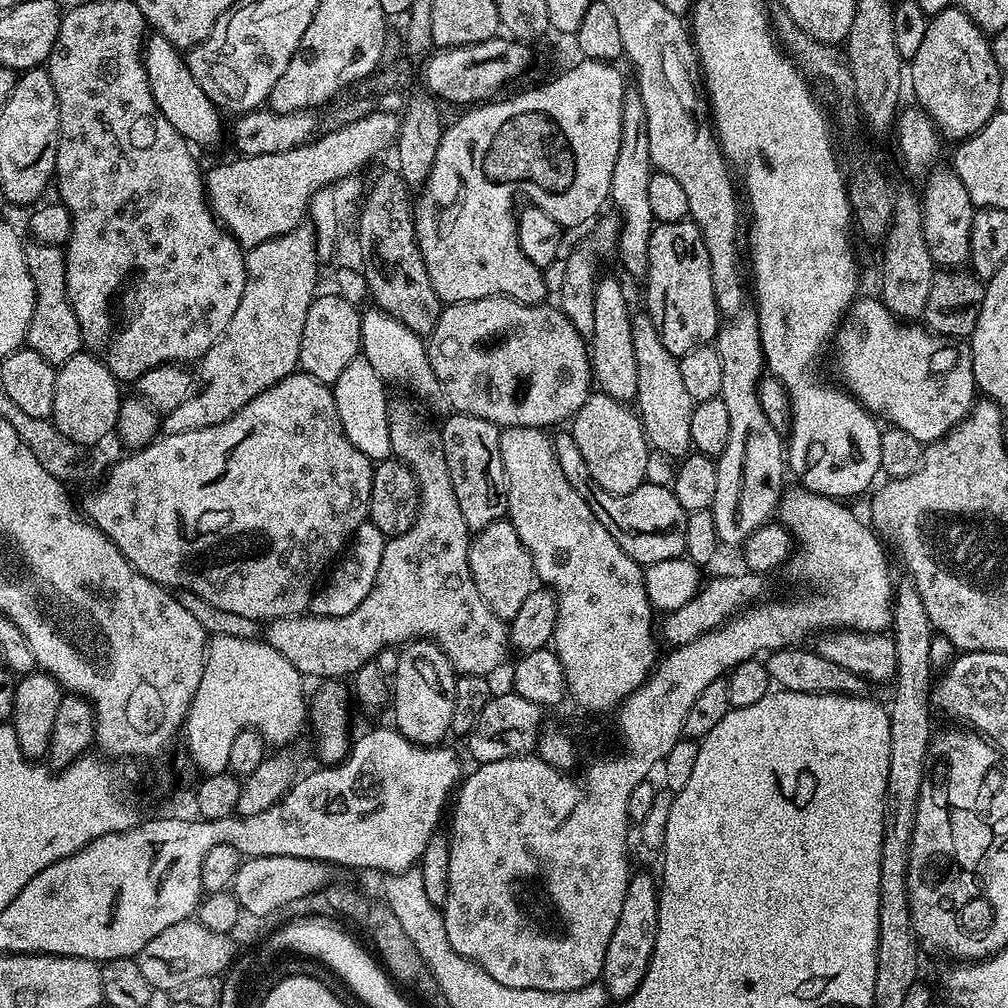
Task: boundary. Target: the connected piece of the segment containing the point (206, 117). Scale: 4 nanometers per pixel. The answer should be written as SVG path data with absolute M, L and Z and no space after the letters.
M152 34L144 41L144 69L150 82L150 90L154 94L154 102L162 110L166 122L178 130L185 140L193 145L216 144L220 140L221 109L213 104L212 99L194 82L194 74L190 74L188 61L181 49L167 40L165 36Z

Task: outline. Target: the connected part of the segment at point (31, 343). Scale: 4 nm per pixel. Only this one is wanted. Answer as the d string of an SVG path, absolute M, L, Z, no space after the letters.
M25 243L26 266L34 282L34 314L28 327L27 347L34 351L53 366L65 364L74 354L82 351L80 339L80 323L74 314L72 304L68 300L66 290L66 262L64 253L57 245Z

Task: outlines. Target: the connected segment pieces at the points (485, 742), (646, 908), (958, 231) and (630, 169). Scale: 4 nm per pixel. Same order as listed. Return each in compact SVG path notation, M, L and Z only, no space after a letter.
M505 690L504 693L493 695L492 701L482 710L478 722L474 722L474 730L466 737L468 752L476 759L477 765L498 762L502 758L514 758L535 753L536 744L544 720L545 709L534 702L526 702L517 692Z
M648 872L629 875L626 886L626 902L622 902L622 914L618 914L618 926L614 926L614 938L610 938L610 946L606 946L606 958L602 983L605 993L614 998L613 1001L629 1000L638 986L642 986L642 978L646 978L646 970L650 966L650 958L654 956L656 941L656 909L660 903L658 880Z
M933 167L927 173L928 181L924 184L922 234L934 264L944 270L956 270L969 263L970 222L974 205L966 186L962 186L959 174L953 172L951 167L940 167Z
M635 90L624 93L622 102L622 138L618 142L618 162L614 162L614 178L610 193L611 207L616 207L620 221L618 257L632 276L643 277L648 270L650 234L654 227L650 210L650 178L653 174L650 158L650 134L646 134L646 108Z

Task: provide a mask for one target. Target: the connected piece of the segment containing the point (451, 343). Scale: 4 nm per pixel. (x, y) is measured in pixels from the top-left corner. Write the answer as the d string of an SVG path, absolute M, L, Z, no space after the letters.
M487 296L477 300L467 300L441 307L438 326L434 326L431 336L427 337L426 347L430 366L442 386L442 390L448 395L449 405L456 412L464 412L467 416L477 416L486 418L491 424L497 426L515 426L517 428L543 428L547 429L548 424L560 424L571 421L576 411L586 403L589 396L594 392L594 381L592 378L592 357L589 345L585 337L566 318L566 314L561 312L559 307L548 305L548 302L538 304L523 304L509 296Z

